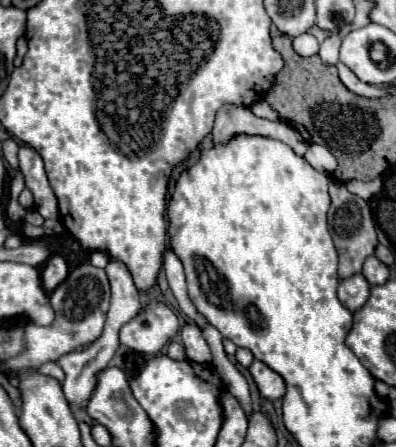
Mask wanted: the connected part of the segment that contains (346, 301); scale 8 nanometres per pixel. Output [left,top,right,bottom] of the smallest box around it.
[337,273,371,313]

